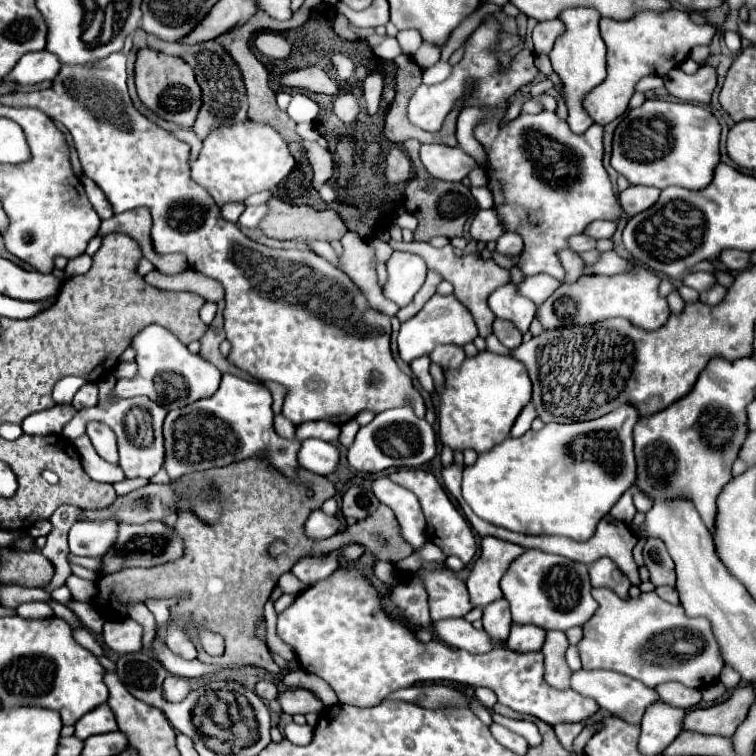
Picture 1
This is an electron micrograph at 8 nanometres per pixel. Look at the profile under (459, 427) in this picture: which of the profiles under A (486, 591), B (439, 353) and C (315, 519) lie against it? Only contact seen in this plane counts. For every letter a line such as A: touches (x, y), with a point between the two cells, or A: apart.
A: apart
B: touches (456, 367)
C: apart

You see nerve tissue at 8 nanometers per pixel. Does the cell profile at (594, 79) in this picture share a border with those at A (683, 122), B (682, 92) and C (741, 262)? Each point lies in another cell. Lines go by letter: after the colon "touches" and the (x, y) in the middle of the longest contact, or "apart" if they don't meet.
A: apart
B: apart
C: apart

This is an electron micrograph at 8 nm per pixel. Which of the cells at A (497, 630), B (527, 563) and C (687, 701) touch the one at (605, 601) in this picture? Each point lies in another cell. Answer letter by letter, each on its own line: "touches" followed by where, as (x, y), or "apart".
A: apart
B: touches (595, 610)
C: touches (679, 682)

